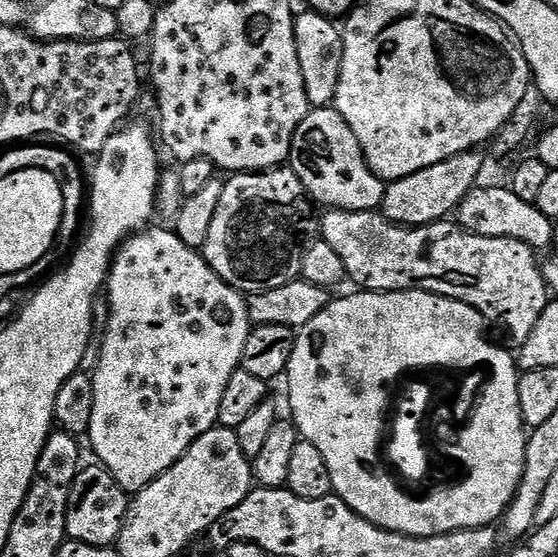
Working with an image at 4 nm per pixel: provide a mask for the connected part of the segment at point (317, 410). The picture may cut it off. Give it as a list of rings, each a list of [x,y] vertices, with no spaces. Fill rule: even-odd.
[[[419,289],[399,293],[353,292],[339,301],[338,298],[331,300],[324,311],[316,315],[316,319],[297,330],[284,382],[286,381],[286,389],[290,392],[289,416],[298,428],[301,440],[312,443],[312,447],[318,448],[320,455],[324,455],[324,463],[328,463],[328,475],[332,475],[332,487],[336,496],[348,503],[352,511],[390,533],[403,533],[405,537],[435,537],[461,529],[493,526],[514,500],[518,484],[524,475],[528,426],[520,415],[520,370],[515,354],[486,341],[482,334],[482,314],[451,297],[441,297]]]

